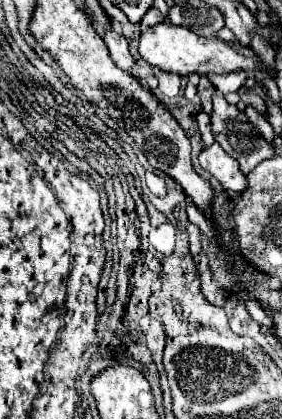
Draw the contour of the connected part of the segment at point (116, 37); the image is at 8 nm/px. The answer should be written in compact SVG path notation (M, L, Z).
M113 19L109 21L109 25L111 25L111 29L105 29L103 41L105 41L105 45L107 45L113 61L115 61L123 71L131 73L133 57L131 57L131 53L129 53L129 45L127 45L127 39L125 39L125 35L123 35L123 31L121 31L121 25L119 25L119 23L115 25Z

